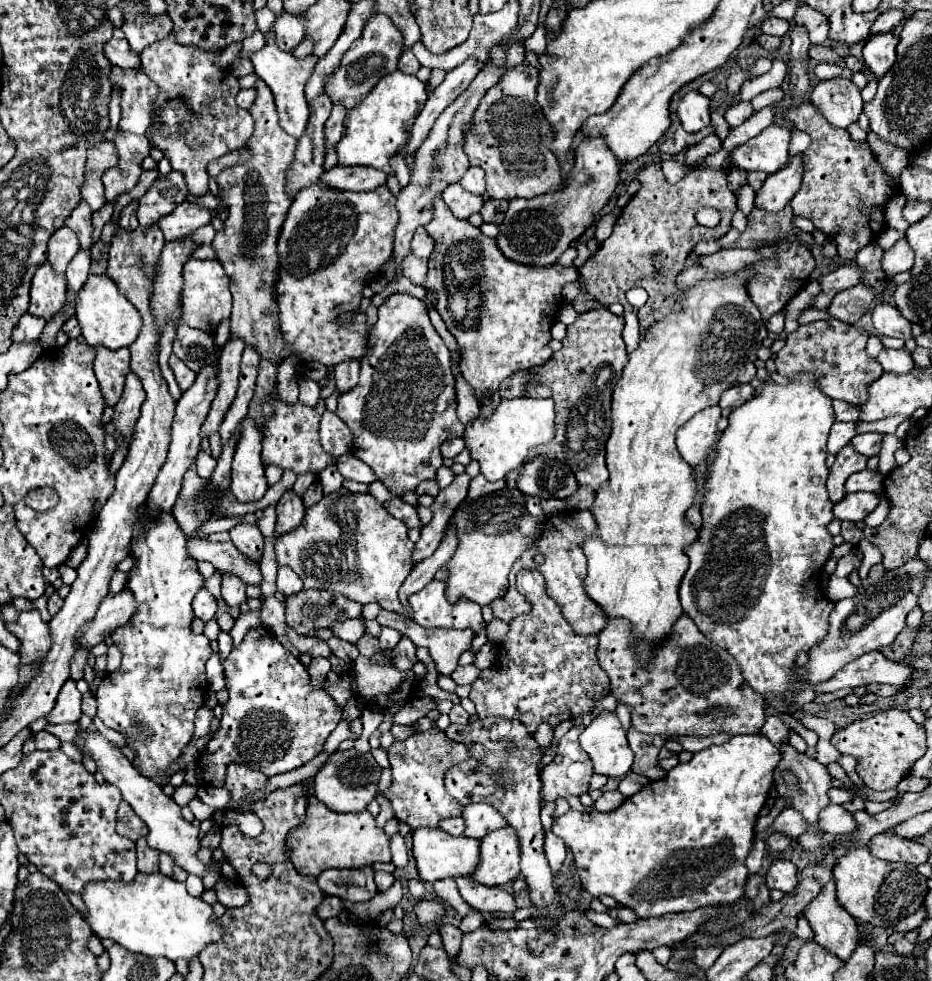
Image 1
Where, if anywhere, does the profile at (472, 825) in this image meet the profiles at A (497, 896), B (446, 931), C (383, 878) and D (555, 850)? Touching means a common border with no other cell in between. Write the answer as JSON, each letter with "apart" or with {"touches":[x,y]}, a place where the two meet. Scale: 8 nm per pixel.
{"A":"apart","B":"apart","C":"apart","D":"apart"}

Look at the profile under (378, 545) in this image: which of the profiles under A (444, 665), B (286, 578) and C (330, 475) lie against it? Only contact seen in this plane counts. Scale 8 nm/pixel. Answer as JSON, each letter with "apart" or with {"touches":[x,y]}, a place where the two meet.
{"A":{"touches":[397,613]},"B":{"touches":[294,573]},"C":{"touches":[333,491]}}

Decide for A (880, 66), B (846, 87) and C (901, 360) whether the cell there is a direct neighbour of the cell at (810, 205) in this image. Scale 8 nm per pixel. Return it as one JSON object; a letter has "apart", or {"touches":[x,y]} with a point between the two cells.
{"A":"apart","B":{"touches":[825,117]},"C":"apart"}

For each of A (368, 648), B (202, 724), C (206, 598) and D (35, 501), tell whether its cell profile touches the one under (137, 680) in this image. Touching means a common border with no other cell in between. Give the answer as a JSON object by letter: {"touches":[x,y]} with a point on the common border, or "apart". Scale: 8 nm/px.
{"A":"apart","B":{"touches":[193,723]},"C":{"touches":[192,600]},"D":"apart"}

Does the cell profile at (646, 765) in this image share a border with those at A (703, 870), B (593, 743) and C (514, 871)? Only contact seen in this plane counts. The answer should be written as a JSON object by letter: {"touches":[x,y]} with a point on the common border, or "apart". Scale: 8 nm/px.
{"A":{"touches":[660,778]},"B":{"touches":[630,749]},"C":"apart"}

